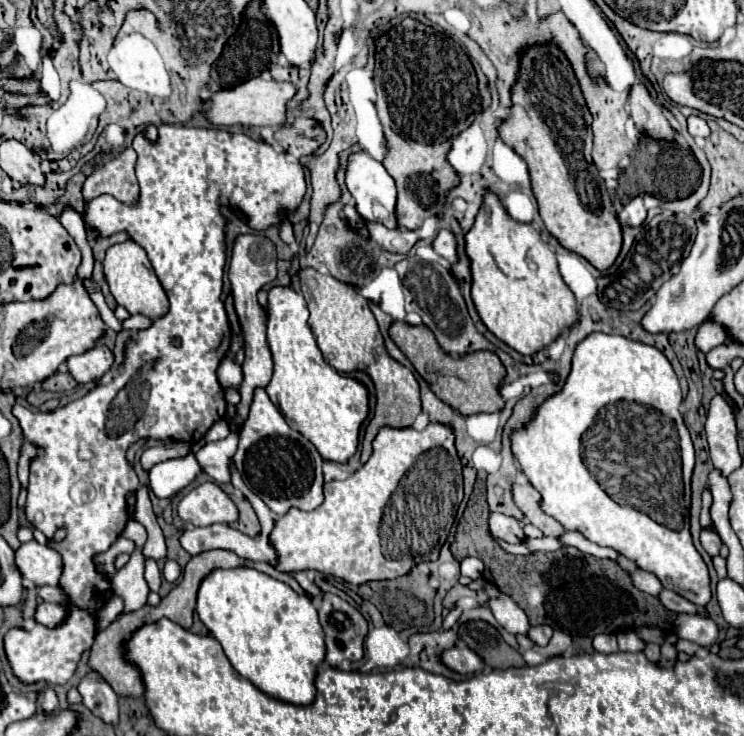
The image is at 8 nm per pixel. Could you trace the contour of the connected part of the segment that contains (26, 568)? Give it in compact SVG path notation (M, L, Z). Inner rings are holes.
M36 541L22 543L14 553L14 561L20 575L36 585L56 585L62 573L60 555Z

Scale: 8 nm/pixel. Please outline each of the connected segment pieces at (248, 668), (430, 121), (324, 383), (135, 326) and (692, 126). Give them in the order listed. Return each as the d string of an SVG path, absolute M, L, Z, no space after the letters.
M252 567L216 569L210 571L200 583L196 613L222 645L232 667L260 691L292 705L310 705L314 701L314 675L324 661L324 631L320 627L316 607L308 595L298 595L290 585Z
M404 17L390 31L382 33L376 39L374 53L374 85L376 85L376 111L384 129L384 145L386 157L382 165L396 181L398 201L396 201L396 219L398 225L406 229L418 229L422 221L430 215L438 215L442 205L438 205L438 197L442 197L458 185L456 171L448 165L446 153L450 149L450 141L462 129L466 129L476 113L480 113L480 97L478 97L478 79L468 55L462 47L448 35L434 31L432 27L420 23L414 17Z
M272 287L268 291L268 347L274 361L274 373L266 387L266 393L276 395L276 405L286 417L288 425L302 433L318 449L322 459L344 463L356 453L358 429L368 415L368 391L364 385L360 385L352 377L340 375L324 361L320 349L316 347L316 339L308 327L308 315L310 313L304 297L292 287Z
M130 315L128 319L122 321L122 329L128 329L128 331L138 331L138 329L146 329L150 327L152 319L146 317L146 315Z
M688 117L687 128L688 133L690 133L692 137L708 137L708 135L710 135L708 123L706 123L702 117Z

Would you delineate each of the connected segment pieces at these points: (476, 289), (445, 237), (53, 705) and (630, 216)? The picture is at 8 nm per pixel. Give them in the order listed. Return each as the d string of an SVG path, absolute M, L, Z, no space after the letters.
M484 193L480 211L464 241L470 259L474 307L482 323L500 341L522 355L532 355L558 339L564 327L576 323L576 299L562 281L554 251L530 223L514 221L496 193Z
M440 229L436 239L432 241L432 249L442 255L444 259L448 259L450 263L456 261L456 241L454 241L454 235L448 231L448 229Z
M52 689L46 691L46 695L42 697L42 703L40 703L40 711L46 713L46 715L54 715L54 711L58 709L58 697Z
M634 197L632 201L628 201L622 211L618 213L618 219L622 225L632 225L632 227L638 227L644 223L646 219L646 207L642 203L642 197Z

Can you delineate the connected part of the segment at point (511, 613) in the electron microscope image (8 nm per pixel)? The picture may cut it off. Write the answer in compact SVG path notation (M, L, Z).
M500 593L498 597L488 599L488 607L494 613L496 621L512 635L516 633L526 633L528 631L528 617L526 613L512 601L510 595Z

